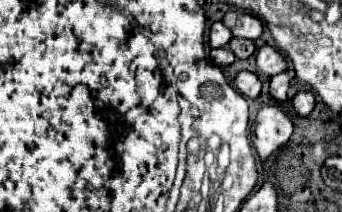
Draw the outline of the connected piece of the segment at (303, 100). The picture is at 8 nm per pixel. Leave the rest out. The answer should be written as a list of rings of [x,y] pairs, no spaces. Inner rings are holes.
[[[298,91],[292,97],[292,107],[300,117],[308,117],[314,109],[314,95],[310,91]]]

